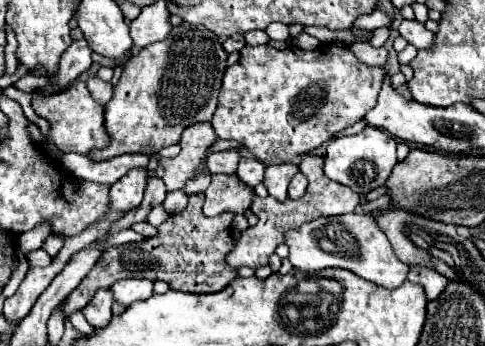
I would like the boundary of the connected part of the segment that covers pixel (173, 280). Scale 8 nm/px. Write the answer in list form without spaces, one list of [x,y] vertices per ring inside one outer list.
[[[191,194],[187,208],[179,214],[171,214],[159,226],[157,236],[105,250],[97,260],[97,264],[91,268],[91,272],[65,298],[63,304],[65,316],[69,316],[75,310],[83,310],[97,290],[105,288],[105,284],[115,284],[117,280],[123,278],[147,278],[153,282],[163,280],[169,282],[173,290],[195,292],[195,294],[211,294],[223,290],[237,276],[237,270],[225,262],[225,256],[235,246],[229,232],[235,216],[223,212],[221,216],[207,218],[201,210],[203,202],[205,202],[205,194]]]

